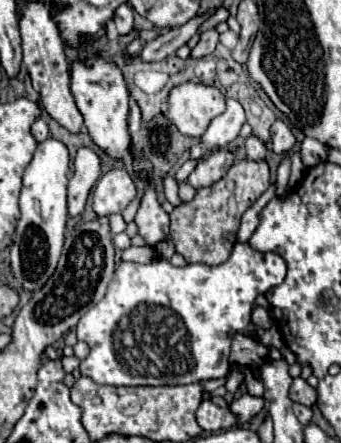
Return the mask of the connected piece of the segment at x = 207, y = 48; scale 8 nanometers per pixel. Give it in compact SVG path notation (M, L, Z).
M213 28L213 30L203 32L203 34L201 34L199 44L191 50L191 58L203 58L203 56L213 54L213 50L215 50L215 46L217 46L217 42L219 42L217 38L219 38L219 34L217 34L217 30L215 30L215 28Z

